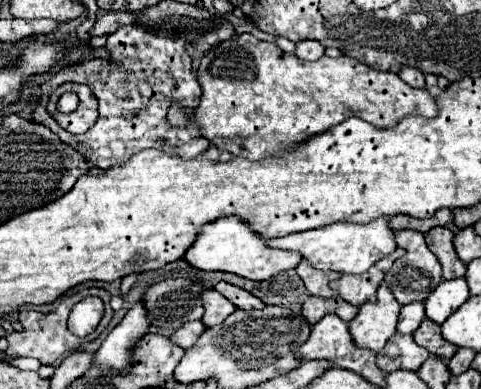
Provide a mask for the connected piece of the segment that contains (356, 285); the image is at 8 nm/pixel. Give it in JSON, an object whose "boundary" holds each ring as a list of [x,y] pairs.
{"boundary":[[[377,266],[369,268],[369,272],[361,274],[361,276],[353,276],[353,274],[343,274],[339,280],[331,282],[331,288],[335,288],[335,292],[355,304],[361,306],[363,302],[375,302],[377,300],[377,288],[383,280],[385,272],[379,270]]]}

